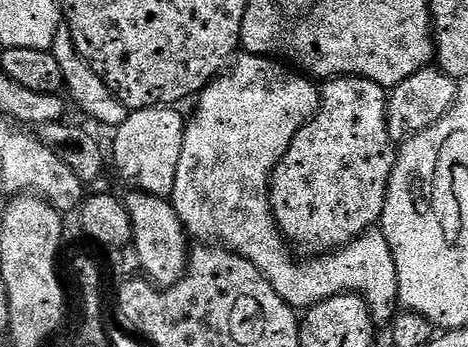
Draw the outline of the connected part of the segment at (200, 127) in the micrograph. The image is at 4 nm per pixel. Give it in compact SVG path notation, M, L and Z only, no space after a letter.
M240 54L231 61L227 72L217 76L199 93L196 102L196 117L187 121L184 130L182 154L178 157L178 178L174 178L174 190L170 197L189 237L204 246L229 249L258 266L270 286L274 286L276 293L293 310L307 310L344 292L355 292L367 302L377 325L387 325L398 308L398 274L394 254L390 254L390 246L383 232L369 230L340 248L309 259L312 260L309 264L299 264L292 257L293 249L281 236L272 217L272 207L268 201L272 175L286 150L290 150L290 142L294 142L298 130L302 130L302 126L319 110L320 88L309 77L273 57Z

